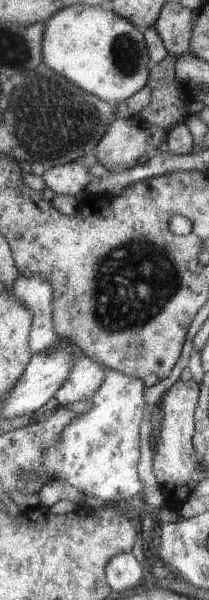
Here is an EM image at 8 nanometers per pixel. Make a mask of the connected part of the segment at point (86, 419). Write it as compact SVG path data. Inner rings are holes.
M108 368L107 375L100 390L94 395L91 409L79 414L70 424L66 425L62 438L55 446L46 450L44 466L57 480L67 481L77 490L90 497L99 497L103 503L127 503L142 495L145 489L143 479L139 477L139 459L141 459L141 419L145 417L145 387L141 378L134 378L117 370Z

